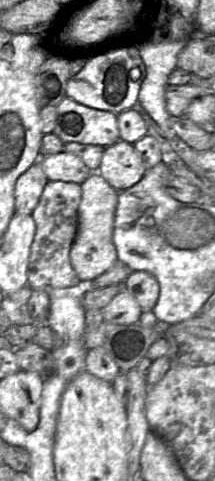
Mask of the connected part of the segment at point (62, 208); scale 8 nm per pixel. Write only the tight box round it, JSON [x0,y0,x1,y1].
[27,181,82,293]

